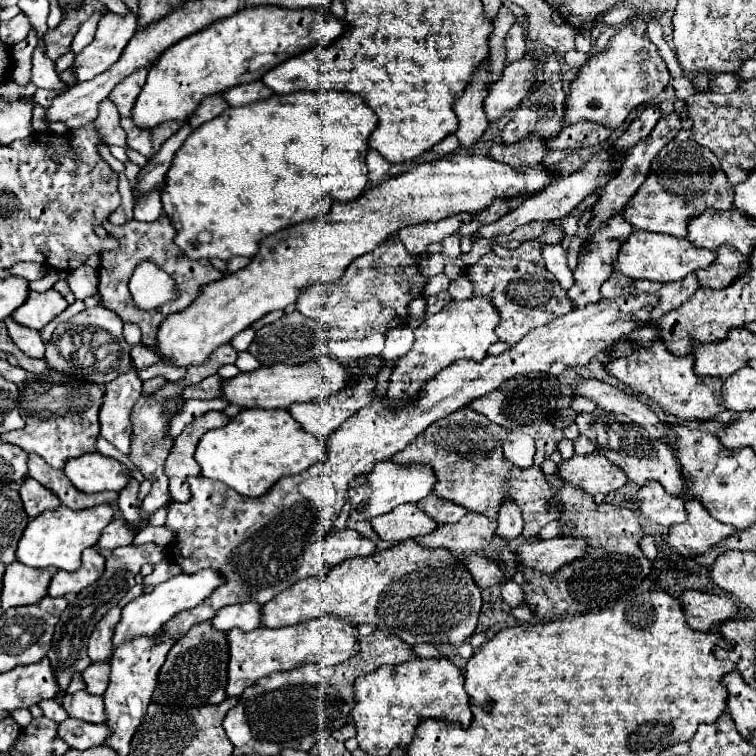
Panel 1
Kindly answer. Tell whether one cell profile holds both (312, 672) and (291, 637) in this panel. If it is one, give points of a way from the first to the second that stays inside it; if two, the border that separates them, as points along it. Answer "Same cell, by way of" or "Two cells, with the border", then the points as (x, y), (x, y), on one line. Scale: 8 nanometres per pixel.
Two cells, with the border (268, 676), (271, 676), (271, 673), (290, 671), (307, 663), (335, 666), (343, 664), (343, 661), (350, 659)

